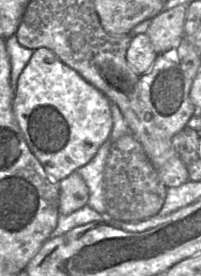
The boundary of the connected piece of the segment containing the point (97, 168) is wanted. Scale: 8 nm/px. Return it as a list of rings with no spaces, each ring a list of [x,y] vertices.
[[[109,139],[100,146],[96,155],[89,163],[76,170],[82,176],[89,189],[88,205],[103,215],[106,213],[104,172],[110,146],[111,141]]]

